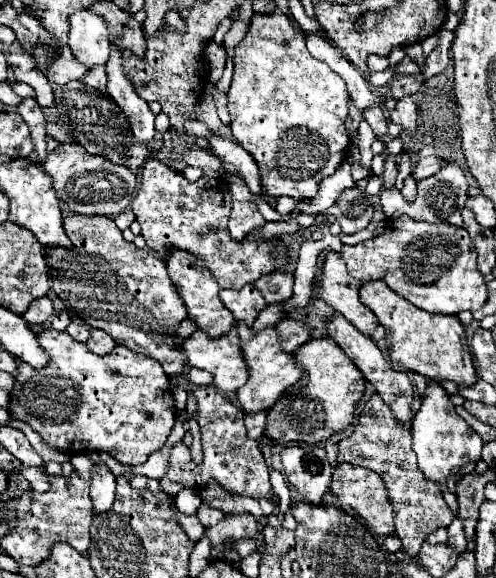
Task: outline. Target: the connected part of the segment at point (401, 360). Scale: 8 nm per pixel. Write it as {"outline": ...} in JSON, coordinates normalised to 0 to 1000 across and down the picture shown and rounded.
{"outline":[[[768,484],[732,491],[728,509],[732,526],[752,536],[764,561],[780,571],[784,592],[792,599],[792,630],[804,640],[845,644],[865,657],[909,657],[921,668],[954,668],[962,661],[962,644],[942,599],[938,567],[921,547],[881,547],[845,536],[817,516],[800,512]]]}

